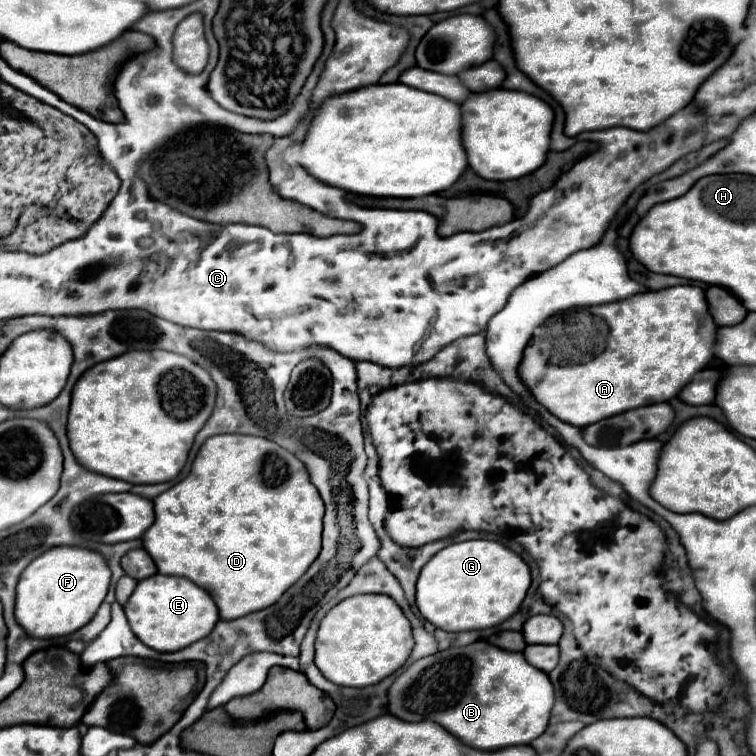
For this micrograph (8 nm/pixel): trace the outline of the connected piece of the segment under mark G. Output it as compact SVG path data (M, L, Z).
M477 539L441 549L421 569L417 581L419 613L443 631L471 631L495 627L517 613L531 585L527 563L509 547Z

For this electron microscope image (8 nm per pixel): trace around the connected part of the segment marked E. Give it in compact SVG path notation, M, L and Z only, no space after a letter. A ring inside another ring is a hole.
M155 573L149 579L143 579L137 583L137 589L129 597L127 605L123 605L125 615L129 619L129 625L133 633L151 649L155 651L179 651L207 633L215 627L219 613L211 599L211 595L197 587L193 581L183 577L171 577Z

